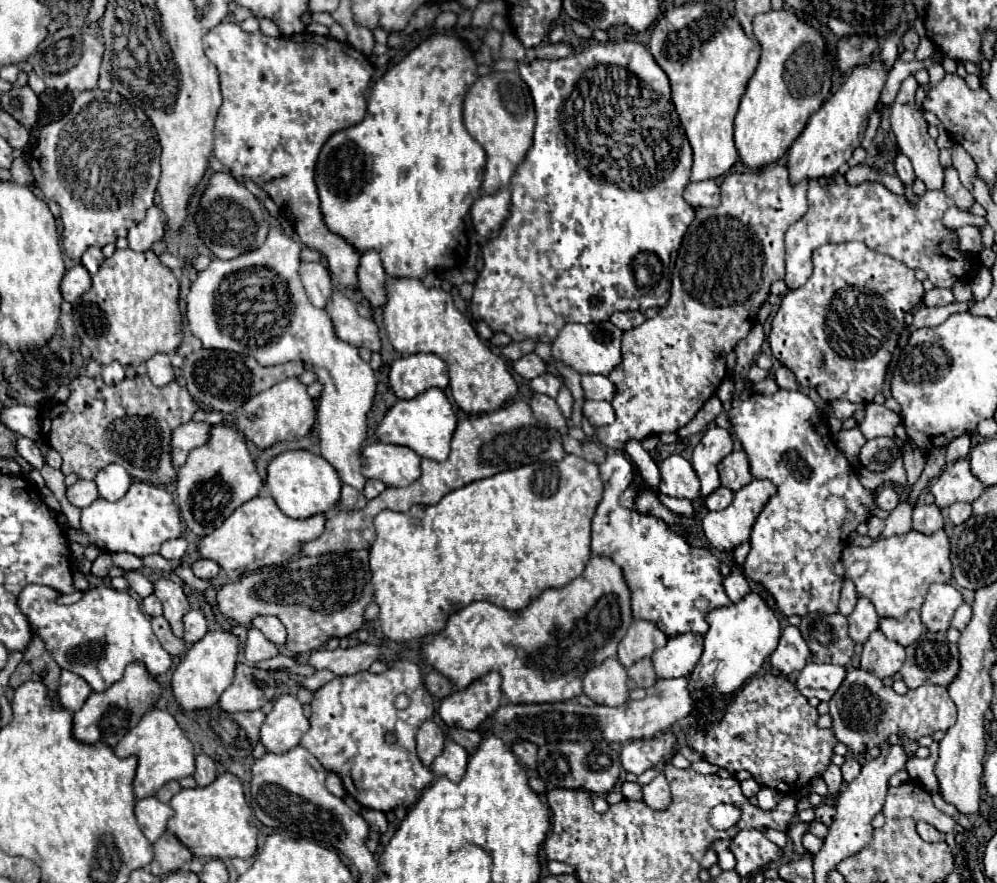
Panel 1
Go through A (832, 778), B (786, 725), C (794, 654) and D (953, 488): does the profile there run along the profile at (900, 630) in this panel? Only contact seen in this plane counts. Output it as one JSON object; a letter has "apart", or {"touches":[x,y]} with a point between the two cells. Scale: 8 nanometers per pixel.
{"A":"apart","B":"apart","C":"apart","D":"apart"}

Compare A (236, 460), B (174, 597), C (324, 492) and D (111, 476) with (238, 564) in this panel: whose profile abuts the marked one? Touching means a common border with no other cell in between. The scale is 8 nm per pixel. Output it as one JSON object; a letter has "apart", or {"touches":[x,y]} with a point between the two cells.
{"A":{"touches":[228,515]},"B":"apart","C":{"touches":[291,516]},"D":"apart"}

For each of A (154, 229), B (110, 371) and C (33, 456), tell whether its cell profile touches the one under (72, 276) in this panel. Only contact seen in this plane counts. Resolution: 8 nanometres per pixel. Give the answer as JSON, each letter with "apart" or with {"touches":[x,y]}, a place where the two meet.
{"A":"apart","B":"apart","C":"apart"}

